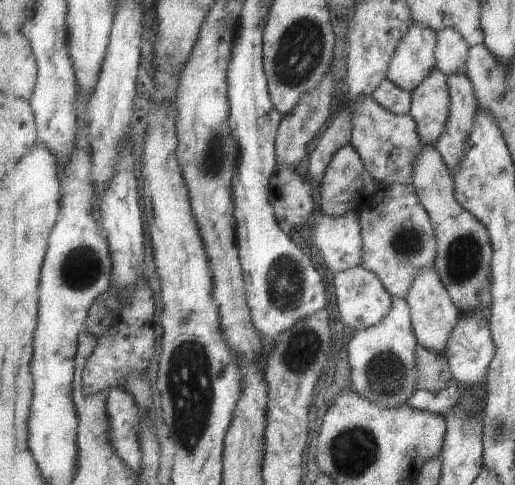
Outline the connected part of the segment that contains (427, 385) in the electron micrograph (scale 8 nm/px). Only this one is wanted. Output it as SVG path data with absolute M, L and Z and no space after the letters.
M419 345L416 348L416 355L418 388L436 393L438 390L444 389L454 378L448 356L445 353L436 353Z

